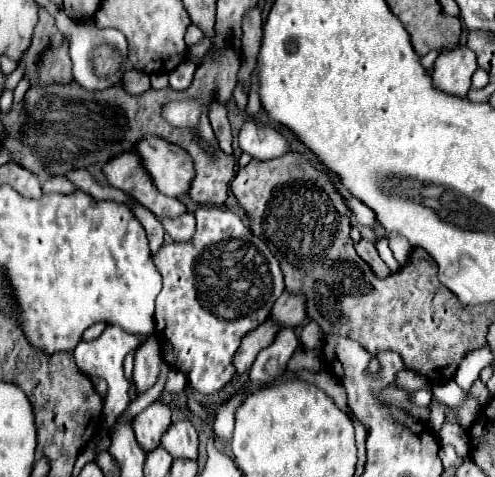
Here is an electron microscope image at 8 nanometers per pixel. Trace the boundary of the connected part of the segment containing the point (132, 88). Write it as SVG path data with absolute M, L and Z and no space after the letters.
M127 70L123 74L123 90L127 94L143 94L145 90L149 90L149 76L139 72L139 70Z

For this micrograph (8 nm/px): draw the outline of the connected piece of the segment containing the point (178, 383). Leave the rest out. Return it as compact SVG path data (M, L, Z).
M171 370L171 372L167 374L163 392L181 392L181 390L185 388L185 384L187 384L187 380L185 380L183 372L175 372L175 370Z

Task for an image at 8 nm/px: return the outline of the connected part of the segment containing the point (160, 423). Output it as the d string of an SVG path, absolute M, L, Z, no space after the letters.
M161 400L153 402L133 418L137 442L145 452L151 452L153 448L159 446L159 440L169 426L171 426L171 410Z

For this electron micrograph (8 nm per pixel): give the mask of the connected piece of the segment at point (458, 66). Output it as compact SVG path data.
M457 46L439 54L433 66L433 84L453 96L467 96L471 76L477 70L477 56L467 46Z

